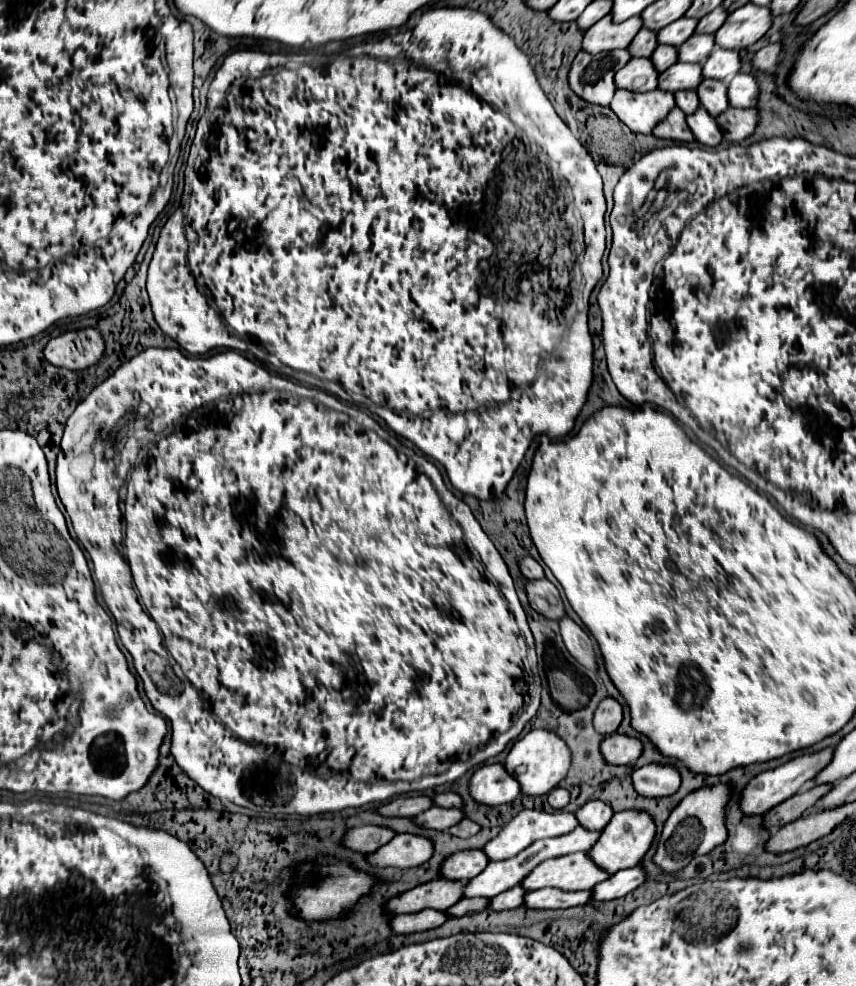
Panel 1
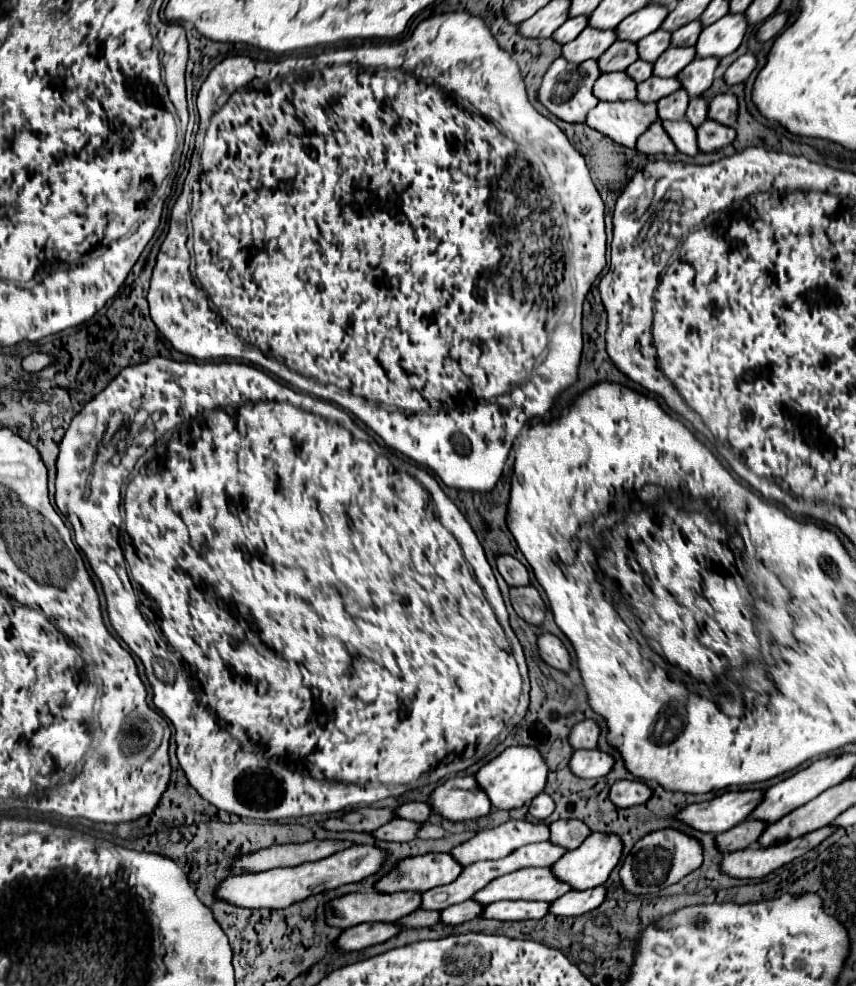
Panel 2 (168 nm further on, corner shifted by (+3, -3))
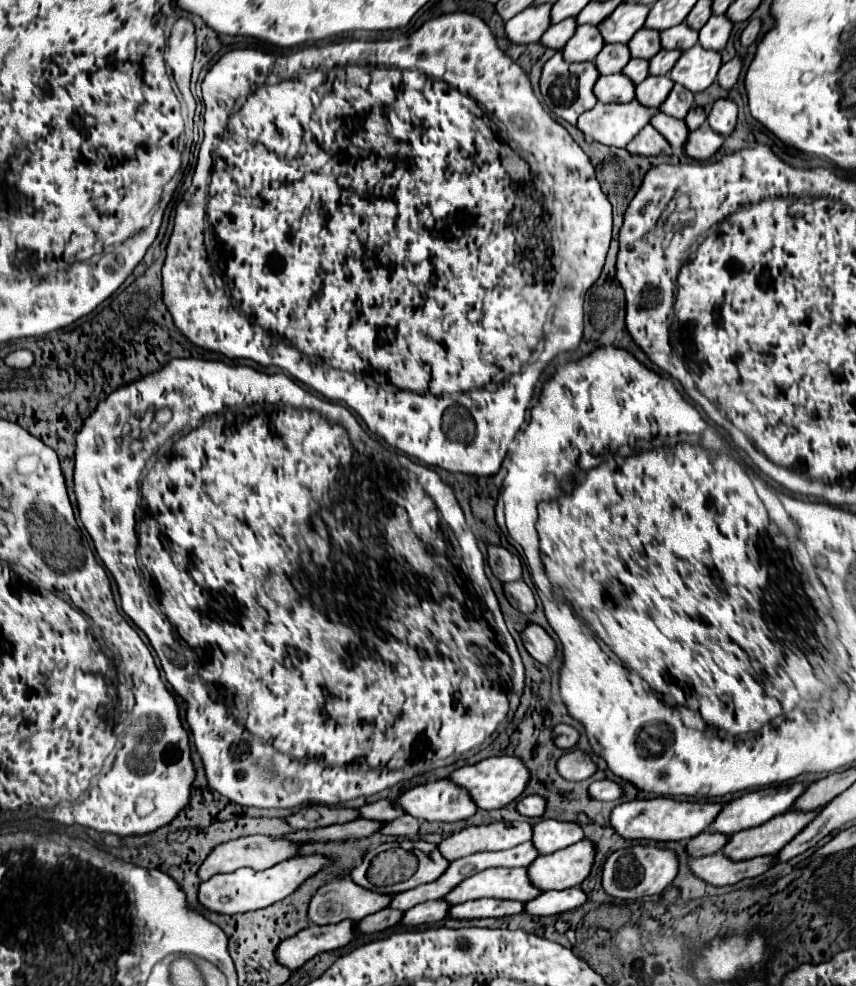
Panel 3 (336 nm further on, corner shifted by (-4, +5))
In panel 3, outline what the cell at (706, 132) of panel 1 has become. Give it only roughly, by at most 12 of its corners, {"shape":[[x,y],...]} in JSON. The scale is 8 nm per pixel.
{"shape":[[658,112],[650,124],[684,150],[688,126]]}

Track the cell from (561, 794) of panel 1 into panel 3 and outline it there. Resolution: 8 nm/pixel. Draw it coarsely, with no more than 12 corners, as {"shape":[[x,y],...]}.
{"shape":[[524,796],[518,812],[528,818],[544,814],[544,796]]}

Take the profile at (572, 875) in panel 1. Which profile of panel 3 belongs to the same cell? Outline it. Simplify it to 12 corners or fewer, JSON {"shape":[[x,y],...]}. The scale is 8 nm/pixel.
{"shape":[[488,868],[460,882],[446,900],[528,902],[540,888],[528,868]]}

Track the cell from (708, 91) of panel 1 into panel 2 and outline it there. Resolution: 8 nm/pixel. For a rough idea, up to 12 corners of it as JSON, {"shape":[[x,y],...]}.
{"shape":[[693,98],[687,108],[691,126],[707,120],[707,104],[703,98]]}

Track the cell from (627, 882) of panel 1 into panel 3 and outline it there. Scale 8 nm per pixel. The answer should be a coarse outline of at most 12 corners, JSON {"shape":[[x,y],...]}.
{"shape":[[578,886],[548,890],[526,902],[526,914],[550,916],[588,902]]}

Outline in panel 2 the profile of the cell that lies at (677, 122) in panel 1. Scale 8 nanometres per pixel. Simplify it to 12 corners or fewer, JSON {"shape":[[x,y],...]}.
{"shape":[[661,120],[639,136],[635,148],[639,154],[677,154]]}

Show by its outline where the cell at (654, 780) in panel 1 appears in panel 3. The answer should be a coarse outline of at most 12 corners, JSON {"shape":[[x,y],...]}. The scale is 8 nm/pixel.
{"shape":[[600,780],[588,788],[596,800],[618,800],[624,786],[614,780]]}

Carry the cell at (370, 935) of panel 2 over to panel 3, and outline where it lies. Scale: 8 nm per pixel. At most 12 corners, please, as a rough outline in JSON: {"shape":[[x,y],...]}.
{"shape":[[356,920],[310,924],[276,950],[296,970],[316,954],[350,944]]}

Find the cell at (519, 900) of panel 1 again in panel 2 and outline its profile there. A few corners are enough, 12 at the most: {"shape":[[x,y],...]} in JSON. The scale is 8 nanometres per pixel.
{"shape":[[465,900],[441,910],[439,922],[451,926],[469,922],[483,906]]}

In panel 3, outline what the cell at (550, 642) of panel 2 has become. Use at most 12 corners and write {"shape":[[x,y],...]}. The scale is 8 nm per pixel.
{"shape":[[528,624],[524,646],[540,664],[556,656],[554,638],[540,626]]}

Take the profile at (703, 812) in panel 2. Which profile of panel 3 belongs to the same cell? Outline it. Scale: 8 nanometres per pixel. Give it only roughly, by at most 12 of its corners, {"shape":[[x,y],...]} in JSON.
{"shape":[[632,800],[610,824],[632,840],[686,840],[726,802]]}

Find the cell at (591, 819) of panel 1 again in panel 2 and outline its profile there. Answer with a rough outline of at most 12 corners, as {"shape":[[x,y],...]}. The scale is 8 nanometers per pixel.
{"shape":[[579,820],[549,824],[549,842],[575,850],[589,834]]}

